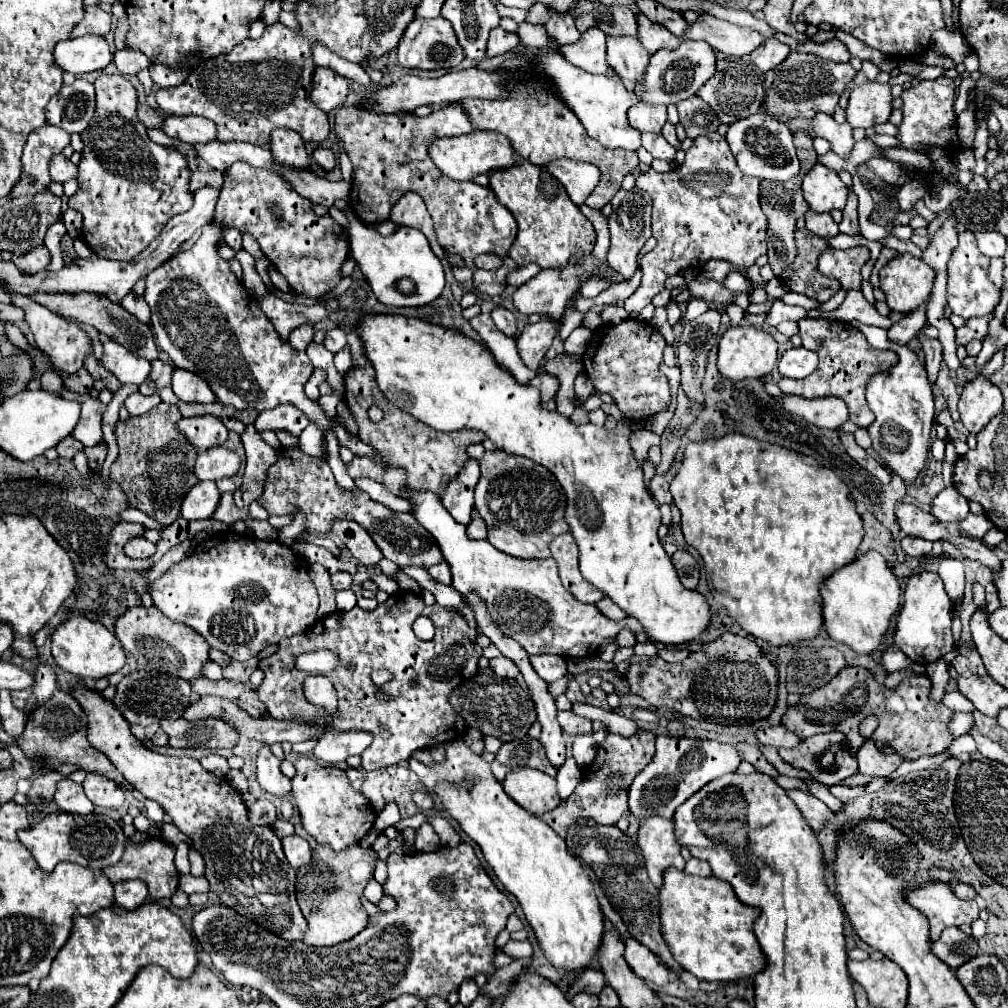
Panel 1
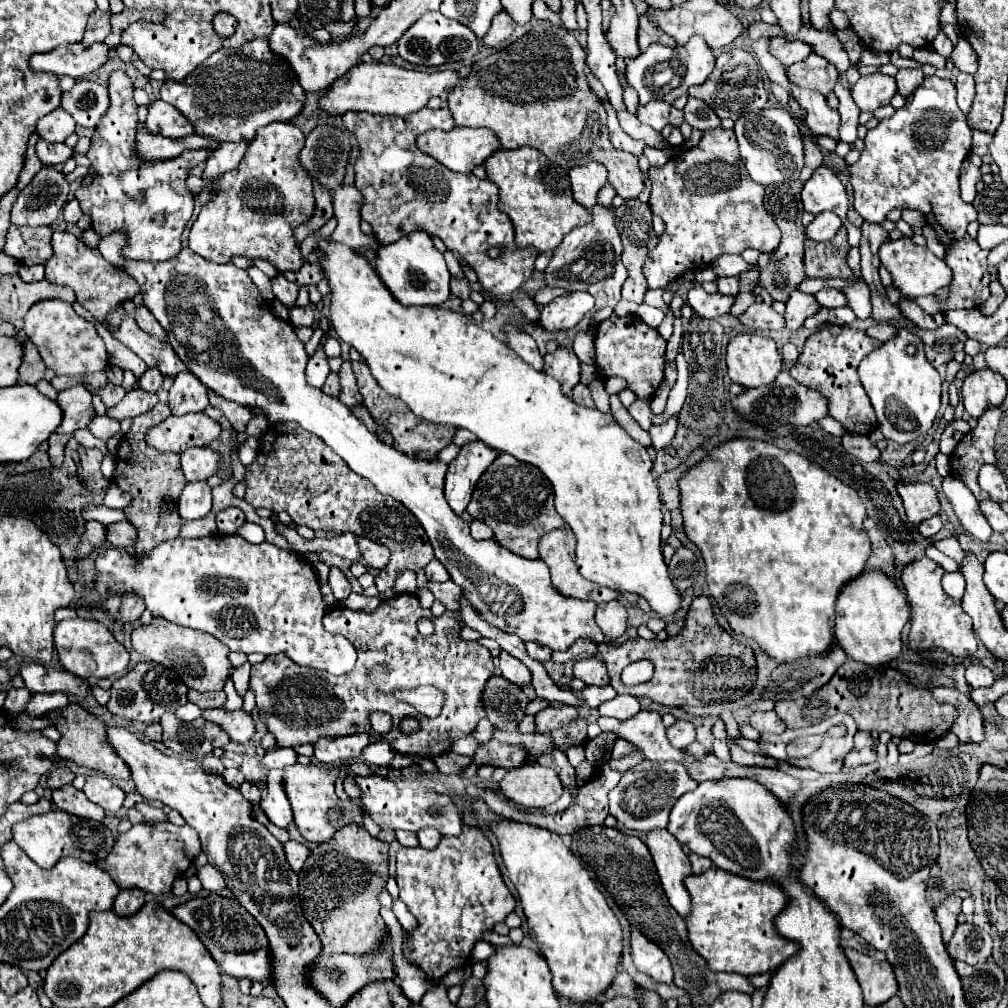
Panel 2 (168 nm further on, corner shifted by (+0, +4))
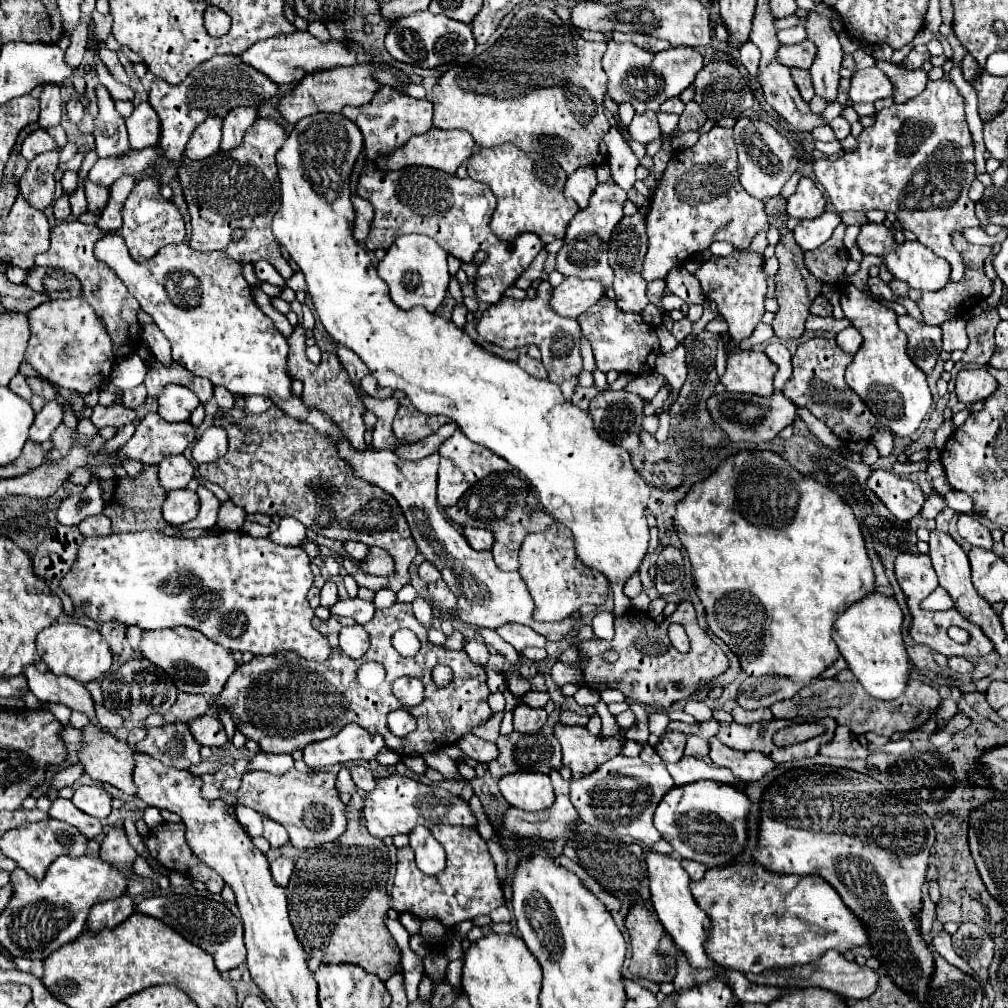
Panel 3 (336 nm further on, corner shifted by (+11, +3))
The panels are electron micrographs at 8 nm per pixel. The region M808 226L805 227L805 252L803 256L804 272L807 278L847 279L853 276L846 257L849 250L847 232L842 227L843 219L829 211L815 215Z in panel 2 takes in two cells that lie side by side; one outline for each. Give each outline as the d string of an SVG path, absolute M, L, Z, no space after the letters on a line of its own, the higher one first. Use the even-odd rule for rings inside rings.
M829 211L815 216L816 218L805 227L806 236L815 242L831 241L842 227L843 219Z
M843 227L829 242L815 242L806 237L803 256L806 277L825 280L851 278L853 273L846 262L848 250L847 232Z

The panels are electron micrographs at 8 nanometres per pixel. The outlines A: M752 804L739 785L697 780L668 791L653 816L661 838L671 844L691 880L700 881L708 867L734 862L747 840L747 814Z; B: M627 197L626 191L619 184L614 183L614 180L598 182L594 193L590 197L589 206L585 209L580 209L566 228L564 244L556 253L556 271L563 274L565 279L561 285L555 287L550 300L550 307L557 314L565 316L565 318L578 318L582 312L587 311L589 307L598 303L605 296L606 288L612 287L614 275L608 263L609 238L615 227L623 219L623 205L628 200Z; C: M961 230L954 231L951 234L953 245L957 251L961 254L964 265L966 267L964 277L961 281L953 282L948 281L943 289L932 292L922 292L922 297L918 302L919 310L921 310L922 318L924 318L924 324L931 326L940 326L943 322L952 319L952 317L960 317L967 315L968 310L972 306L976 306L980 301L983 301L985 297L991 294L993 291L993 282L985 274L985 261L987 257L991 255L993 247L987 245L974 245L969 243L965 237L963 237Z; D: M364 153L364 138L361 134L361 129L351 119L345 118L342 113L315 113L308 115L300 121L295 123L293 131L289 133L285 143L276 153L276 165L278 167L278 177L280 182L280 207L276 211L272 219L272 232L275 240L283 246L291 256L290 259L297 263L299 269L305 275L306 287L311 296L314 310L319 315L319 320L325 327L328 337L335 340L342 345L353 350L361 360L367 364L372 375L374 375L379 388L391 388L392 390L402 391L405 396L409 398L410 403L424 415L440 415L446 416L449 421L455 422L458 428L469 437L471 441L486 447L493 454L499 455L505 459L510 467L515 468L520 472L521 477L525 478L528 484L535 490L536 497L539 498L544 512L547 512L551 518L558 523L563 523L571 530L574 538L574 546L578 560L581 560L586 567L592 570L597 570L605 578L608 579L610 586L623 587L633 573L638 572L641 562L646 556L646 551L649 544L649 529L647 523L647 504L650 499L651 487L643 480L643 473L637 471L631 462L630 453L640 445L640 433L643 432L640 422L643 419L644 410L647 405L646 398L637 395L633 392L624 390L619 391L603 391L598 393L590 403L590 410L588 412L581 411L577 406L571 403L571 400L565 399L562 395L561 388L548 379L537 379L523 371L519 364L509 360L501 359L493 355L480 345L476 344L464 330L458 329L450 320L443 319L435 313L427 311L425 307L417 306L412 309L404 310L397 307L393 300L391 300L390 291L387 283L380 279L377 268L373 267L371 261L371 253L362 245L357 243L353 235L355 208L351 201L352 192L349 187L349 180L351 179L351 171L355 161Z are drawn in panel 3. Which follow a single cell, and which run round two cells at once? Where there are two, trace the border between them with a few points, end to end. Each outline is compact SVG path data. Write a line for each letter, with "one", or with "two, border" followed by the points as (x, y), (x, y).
A: two, border (680, 860), (689, 858), (708, 866)
B: two, border (565, 277), (572, 275), (595, 278), (605, 288)
C: one
D: two, border (588, 411), (592, 425), (606, 439), (621, 446), (629, 454)

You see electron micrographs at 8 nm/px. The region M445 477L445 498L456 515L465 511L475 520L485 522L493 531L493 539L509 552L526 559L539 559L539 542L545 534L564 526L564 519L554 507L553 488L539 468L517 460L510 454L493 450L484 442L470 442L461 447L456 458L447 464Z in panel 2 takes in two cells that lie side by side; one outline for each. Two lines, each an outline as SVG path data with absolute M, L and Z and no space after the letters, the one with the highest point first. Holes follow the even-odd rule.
M477 440L461 447L456 458L447 464L445 498L456 515L462 515L466 511L480 475L497 456L497 450Z
M499 452L494 462L474 487L466 512L485 522L493 531L493 539L509 552L526 559L539 559L539 542L545 534L564 526L564 519L554 507L553 488L539 468Z

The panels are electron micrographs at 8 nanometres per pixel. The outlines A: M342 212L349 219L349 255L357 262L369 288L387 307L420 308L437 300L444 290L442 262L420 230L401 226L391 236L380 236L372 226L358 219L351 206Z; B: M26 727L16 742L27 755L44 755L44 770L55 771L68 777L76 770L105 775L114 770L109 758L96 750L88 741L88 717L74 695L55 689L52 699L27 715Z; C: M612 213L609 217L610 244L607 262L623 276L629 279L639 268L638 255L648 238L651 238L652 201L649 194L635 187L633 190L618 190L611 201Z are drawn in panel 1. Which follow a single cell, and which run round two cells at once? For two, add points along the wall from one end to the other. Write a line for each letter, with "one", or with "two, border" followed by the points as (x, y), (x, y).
A: one
B: one
C: one

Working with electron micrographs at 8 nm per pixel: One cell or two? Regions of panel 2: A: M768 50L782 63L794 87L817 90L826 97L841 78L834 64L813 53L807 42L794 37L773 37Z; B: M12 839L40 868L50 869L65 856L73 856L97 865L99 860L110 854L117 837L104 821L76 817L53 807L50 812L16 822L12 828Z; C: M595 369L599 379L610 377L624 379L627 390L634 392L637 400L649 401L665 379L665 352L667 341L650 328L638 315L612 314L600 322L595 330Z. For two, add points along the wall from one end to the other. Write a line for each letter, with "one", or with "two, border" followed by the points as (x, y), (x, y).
A: two, border (812, 53), (800, 61), (795, 61), (785, 69)
B: one
C: one

